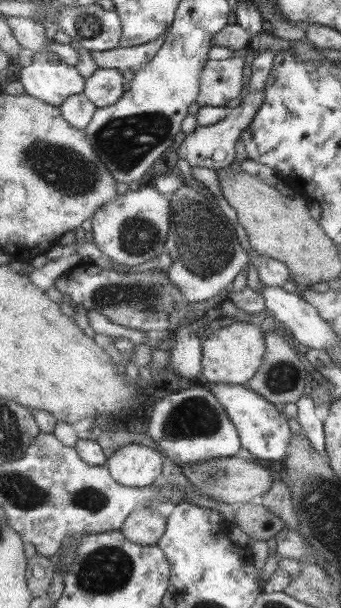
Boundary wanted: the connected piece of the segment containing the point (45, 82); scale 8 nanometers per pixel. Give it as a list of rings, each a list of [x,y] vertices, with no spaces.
[[[40,50],[33,56],[33,62],[20,71],[20,82],[26,93],[37,97],[47,104],[61,106],[72,95],[85,91],[86,79],[75,65],[64,63],[60,55],[52,50]]]

